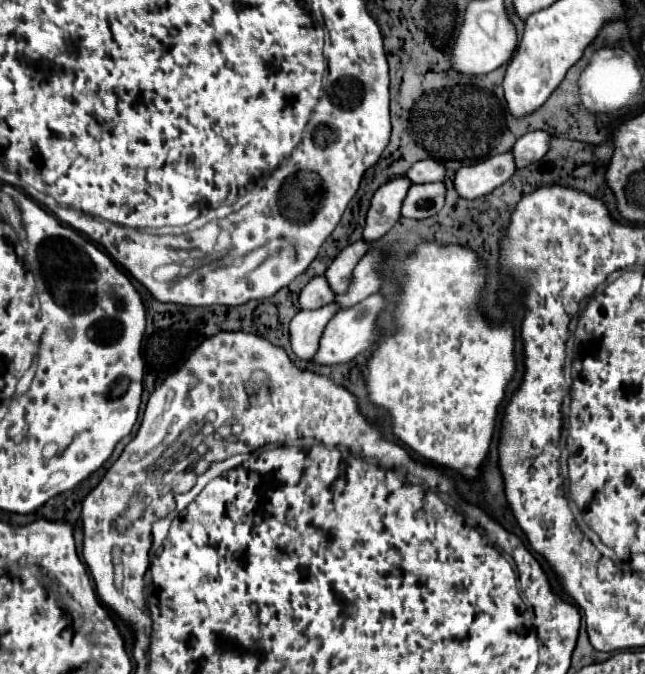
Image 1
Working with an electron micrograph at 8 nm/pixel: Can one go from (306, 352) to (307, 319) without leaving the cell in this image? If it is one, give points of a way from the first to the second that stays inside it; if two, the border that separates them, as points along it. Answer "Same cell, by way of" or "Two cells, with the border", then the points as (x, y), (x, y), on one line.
Same cell, by way of (300, 346)

